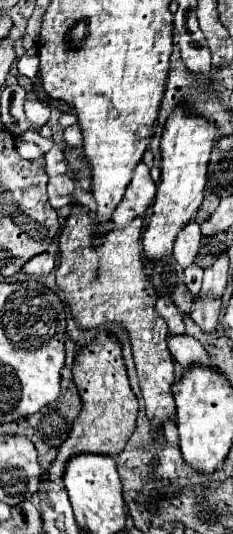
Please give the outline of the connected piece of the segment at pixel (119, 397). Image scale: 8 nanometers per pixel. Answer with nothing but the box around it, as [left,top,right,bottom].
[46,334,138,484]

